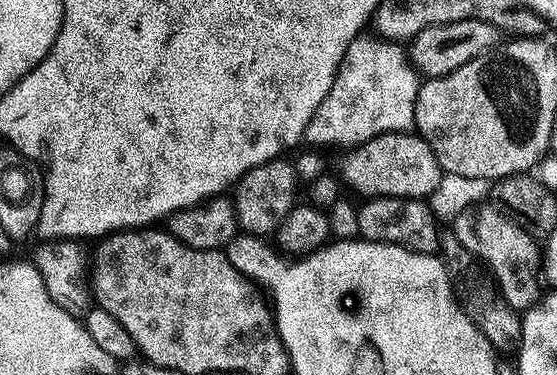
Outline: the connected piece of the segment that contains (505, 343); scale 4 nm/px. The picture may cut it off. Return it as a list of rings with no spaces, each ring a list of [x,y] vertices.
[[[451,230],[440,232],[439,255],[448,266],[448,276],[452,280],[452,291],[455,292],[460,307],[479,326],[485,338],[492,343],[493,349],[515,349],[520,342],[522,316],[502,298],[500,287],[496,285],[496,279],[492,277],[492,273],[476,259],[474,253],[466,250],[466,246],[462,246],[462,242],[458,242],[456,233]]]

